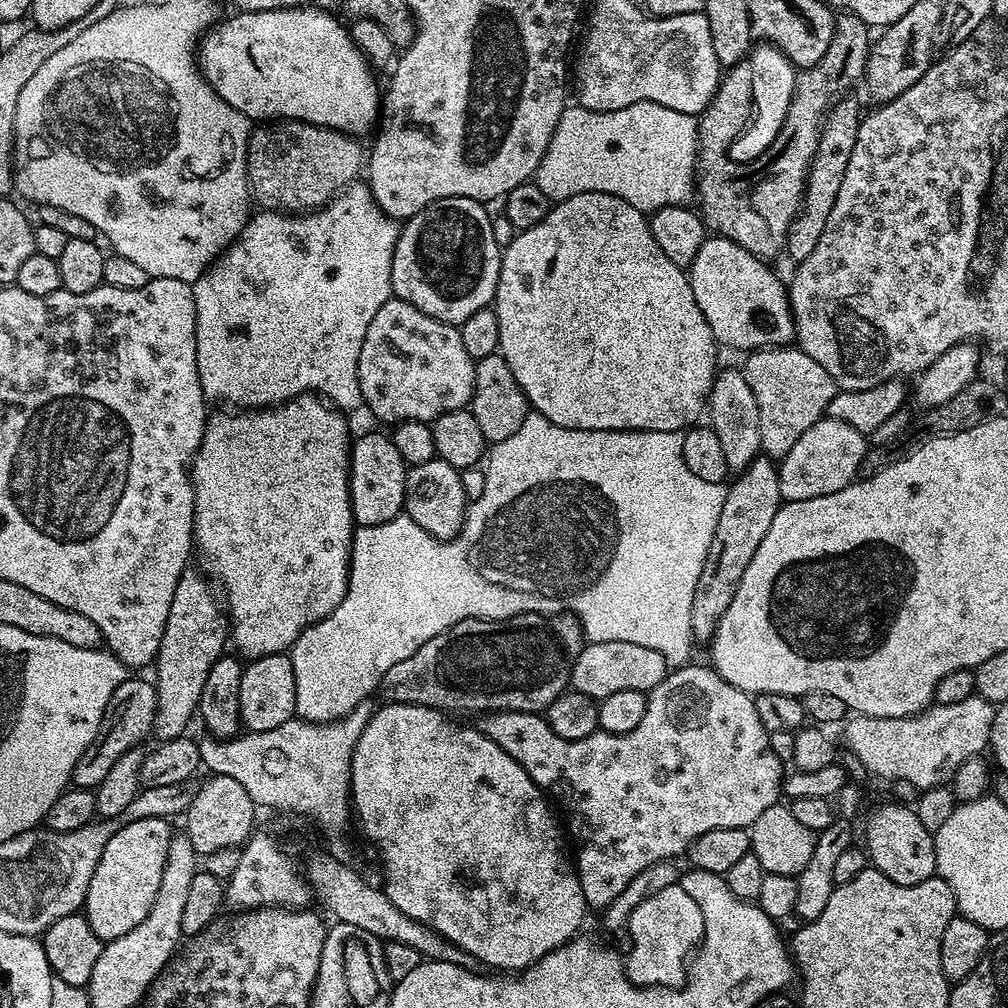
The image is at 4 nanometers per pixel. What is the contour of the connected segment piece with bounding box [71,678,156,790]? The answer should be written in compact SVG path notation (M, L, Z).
M126 678L118 686L118 690L114 690L104 714L104 722L101 724L94 742L90 742L90 746L86 746L82 758L78 758L72 771L71 783L75 787L95 790L102 782L102 778L106 778L110 766L114 766L114 762L118 762L118 758L122 758L122 754L126 754L126 750L143 745L143 740L147 736L153 735L152 727L156 717L155 683L151 679Z

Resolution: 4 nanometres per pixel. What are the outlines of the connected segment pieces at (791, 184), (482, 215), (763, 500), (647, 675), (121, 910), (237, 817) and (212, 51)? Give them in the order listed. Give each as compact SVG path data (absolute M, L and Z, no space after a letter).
M845 11L836 16L834 34L830 38L830 46L826 46L826 54L818 58L813 68L801 68L796 73L796 83L800 86L800 100L796 100L796 108L789 108L788 116L772 145L754 161L749 169L748 178L752 183L752 192L748 190L723 190L732 186L733 182L724 180L720 172L708 172L708 176L698 170L696 179L696 200L702 219L713 233L733 240L750 254L761 258L775 258L781 255L784 239L790 230L790 222L800 209L800 200L804 197L804 183L808 177L808 167L814 158L814 150L818 148L820 128L824 125L824 116L829 108L849 91L852 83L859 81L864 75L864 67L868 61L870 47L869 25L862 22L853 12Z
M442 198L428 204L418 214L403 221L392 259L392 295L410 306L418 306L422 314L459 326L474 310L489 307L496 299L502 249L494 242L492 216L485 205L470 198Z
M763 454L757 455L750 466L727 485L722 514L718 514L718 526L714 526L714 538L710 538L710 550L706 562L702 562L702 574L698 574L698 586L690 606L690 630L697 645L707 645L718 630L718 622L722 614L726 614L726 606L734 602L734 590L738 590L750 558L754 558L758 546L762 546L762 538L766 538L766 530L770 530L770 522L774 522L781 503L780 473L777 465Z
M588 642L574 662L570 684L575 691L599 702L618 690L638 690L647 694L667 678L669 671L670 665L658 650L637 646L634 642Z
M142 818L121 824L120 828L106 842L106 850L102 850L102 858L98 866L94 866L94 878L90 878L88 893L84 899L83 915L88 917L90 928L102 941L110 941L129 934L139 923L143 922L154 906L158 886L161 885L163 870L167 860L167 850L174 837L171 823L162 818Z
M215 774L207 778L209 780L204 785L196 788L196 794L182 820L190 843L200 858L224 852L227 848L239 849L248 843L249 836L257 827L258 805L235 778Z
M311 6L236 12L229 20L221 19L203 37L198 48L199 67L212 89L249 121L304 120L349 134L371 133L382 112L382 88L376 85L374 69L352 40L345 21L337 16Z

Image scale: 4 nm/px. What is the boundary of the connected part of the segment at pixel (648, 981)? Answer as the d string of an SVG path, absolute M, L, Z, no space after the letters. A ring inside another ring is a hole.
M681 883L652 892L634 908L626 925L631 944L625 959L628 980L637 987L680 988L687 980L689 960L704 930L702 910Z

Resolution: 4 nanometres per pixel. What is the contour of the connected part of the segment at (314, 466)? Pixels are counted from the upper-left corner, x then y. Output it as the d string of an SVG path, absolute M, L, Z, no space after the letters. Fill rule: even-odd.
M305 394L288 400L271 410L240 410L231 416L224 412L221 416L213 415L204 428L204 437L200 449L190 465L192 489L194 490L194 548L208 563L207 571L214 577L215 583L224 587L223 599L226 601L226 615L230 621L230 640L241 657L255 658L269 656L275 652L288 652L292 643L306 631L326 618L340 605L348 592L348 574L352 562L352 503L348 485L348 467L352 461L350 455L350 435L345 413L335 409L327 400L315 395Z

